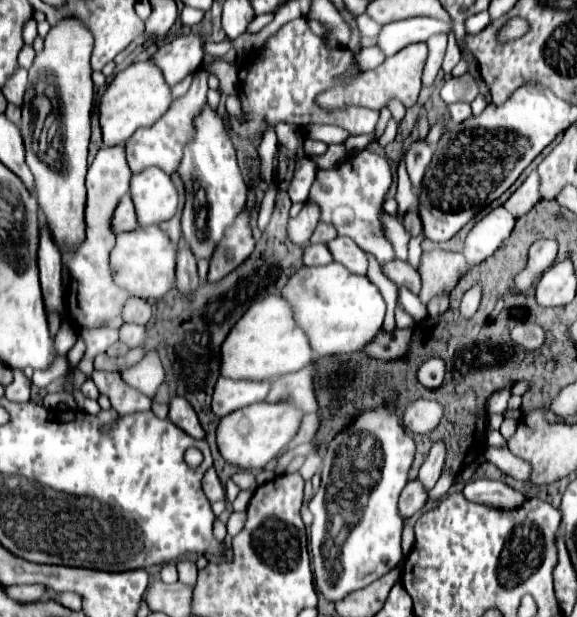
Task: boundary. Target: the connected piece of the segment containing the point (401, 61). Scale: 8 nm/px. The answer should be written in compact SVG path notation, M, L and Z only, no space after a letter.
M424 42L410 44L402 48L398 54L386 58L378 68L366 70L354 78L354 86L350 90L328 90L326 94L318 94L318 106L326 106L326 110L338 110L342 106L366 106L370 110L382 110L388 106L392 98L398 98L406 108L416 104L420 94L420 76L428 56L428 46Z

